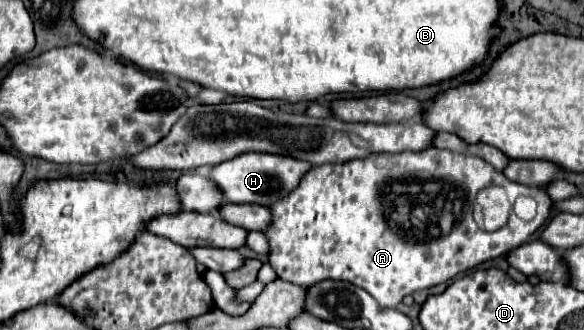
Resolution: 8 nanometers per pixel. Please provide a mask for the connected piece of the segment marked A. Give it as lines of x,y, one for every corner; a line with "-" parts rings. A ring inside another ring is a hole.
436,147
426,153
372,153
372,157
366,157
364,161
356,159
310,169
302,183
288,197
284,197
284,201
270,207
272,229
266,233
270,241
270,265
276,269
278,277
288,283
308,289
326,279
346,281
368,291
380,307
394,309
414,291
446,283
466,269
502,257
520,247
548,221
550,207
552,199
544,189
514,183
476,155
452,153
-
484,185
504,185
512,210
518,198
532,197
538,203
536,217
522,221
512,215
504,229
484,233
472,219
472,201

